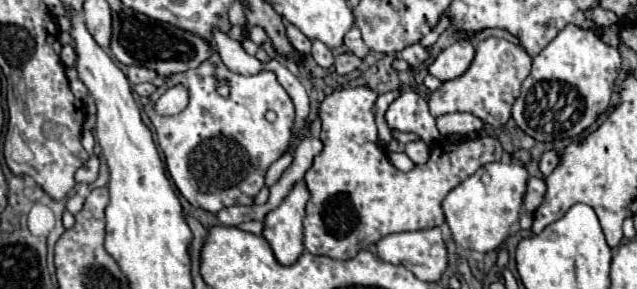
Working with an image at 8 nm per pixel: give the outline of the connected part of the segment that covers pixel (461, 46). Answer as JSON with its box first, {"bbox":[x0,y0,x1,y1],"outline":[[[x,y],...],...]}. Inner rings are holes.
{"bbox":[430,41,474,81],"outline":[[[458,41],[444,49],[432,63],[430,63],[430,75],[438,77],[440,81],[450,81],[460,77],[474,59],[474,45],[472,41]]]}

